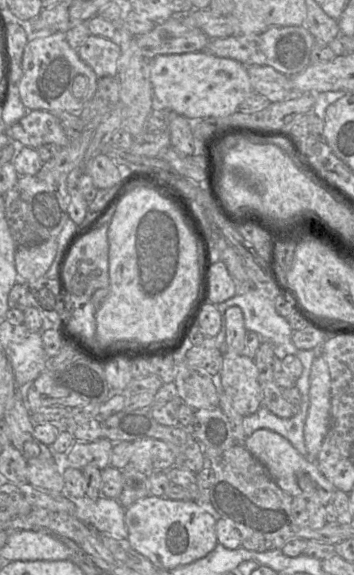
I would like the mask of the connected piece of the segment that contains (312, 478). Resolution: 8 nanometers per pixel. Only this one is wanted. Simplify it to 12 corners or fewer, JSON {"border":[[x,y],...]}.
{"border":[[258,429],[245,448],[292,497],[331,502],[337,490],[283,436]]}

